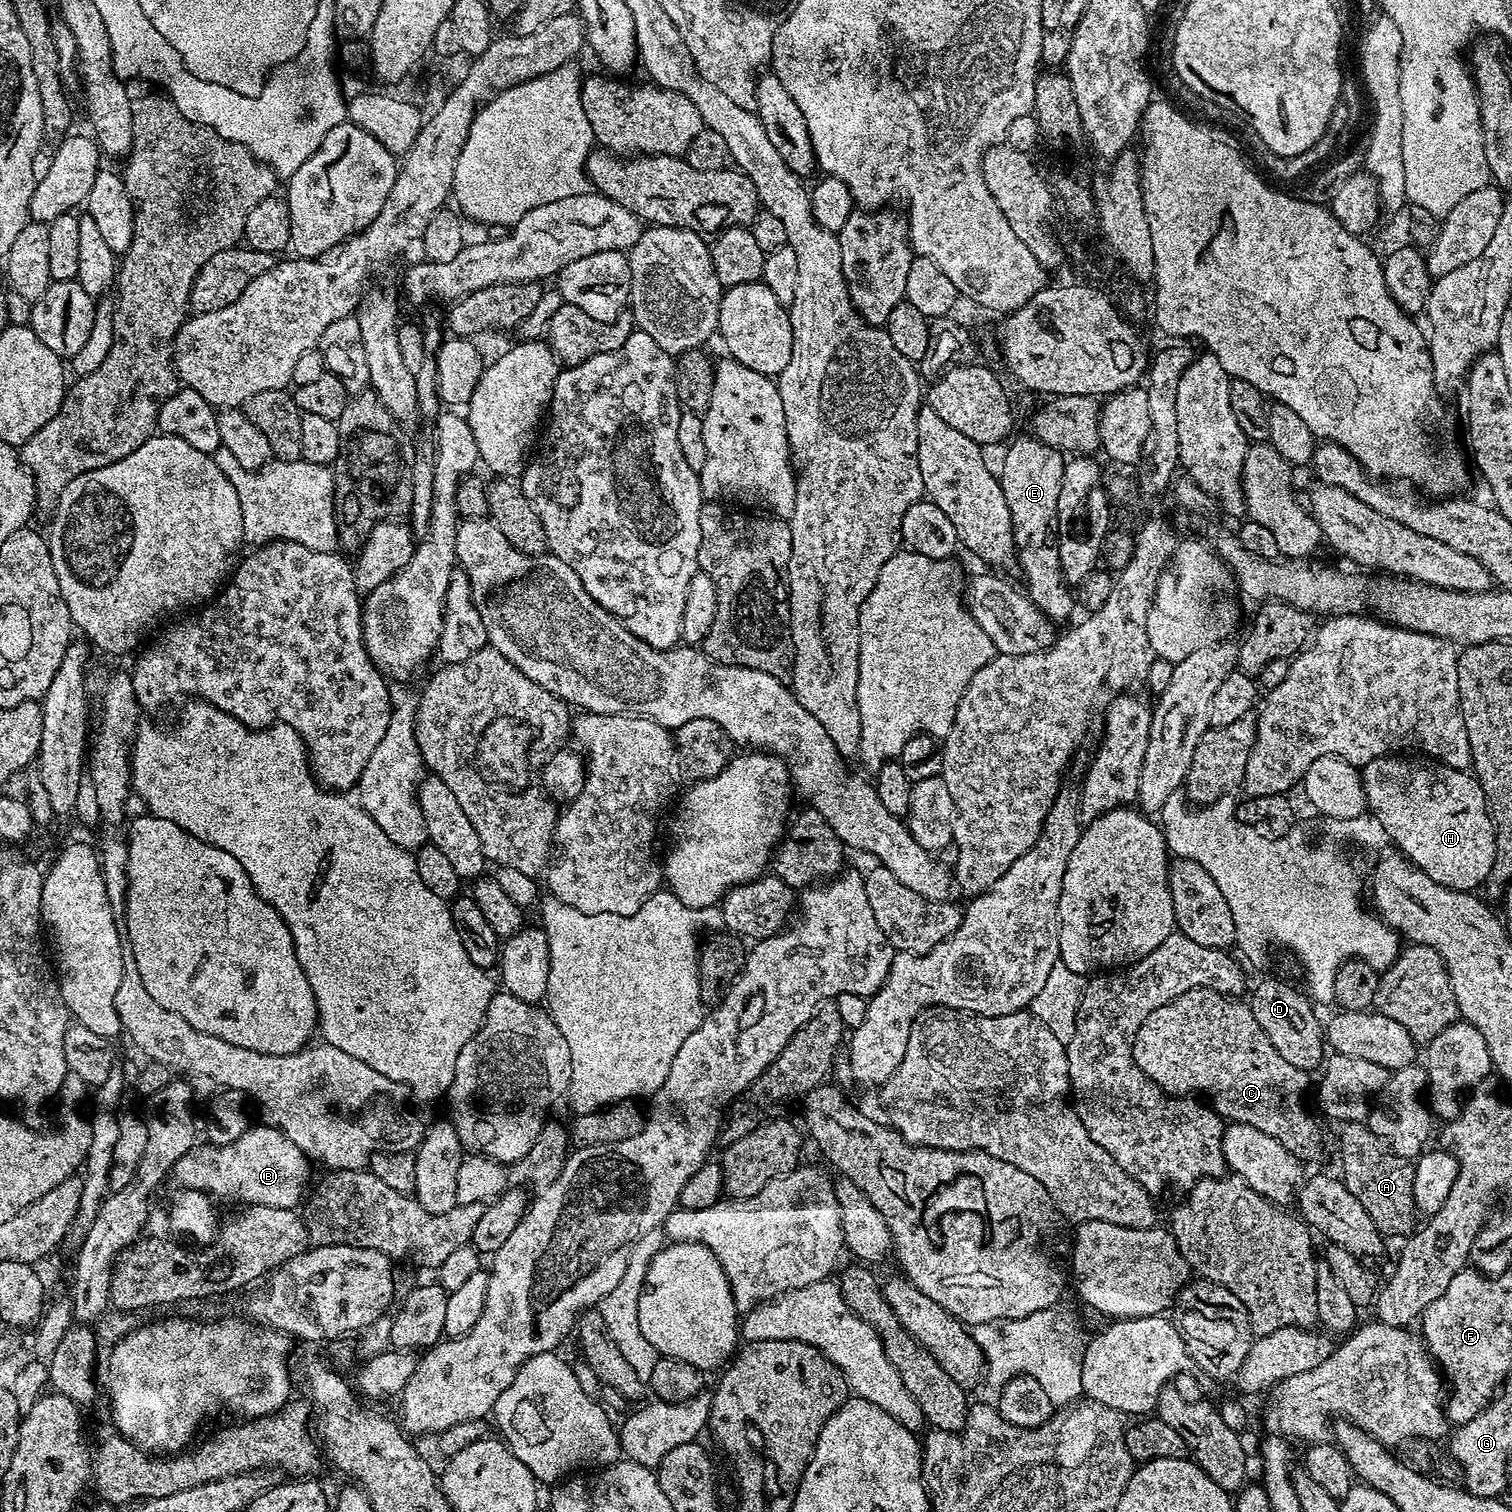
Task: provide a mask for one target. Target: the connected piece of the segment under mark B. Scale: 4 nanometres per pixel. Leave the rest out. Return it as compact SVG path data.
M263 1122L257 1125L257 1128L256 1125L248 1127L233 1140L216 1144L201 1143L182 1154L171 1170L171 1179L176 1179L181 1184L179 1187L189 1193L207 1193L217 1201L241 1200L244 1206L261 1204L295 1209L309 1187L309 1157L286 1133L269 1128Z

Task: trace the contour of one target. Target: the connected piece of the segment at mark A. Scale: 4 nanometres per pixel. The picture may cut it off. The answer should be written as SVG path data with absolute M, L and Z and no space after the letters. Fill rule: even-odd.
M1349 1120L1340 1128L1340 1168L1346 1190L1366 1206L1381 1233L1407 1237L1417 1227L1418 1213L1412 1202L1414 1164L1407 1156L1385 1150L1367 1123ZM1413 1227L1413 1228L1412 1228ZM1412 1228L1412 1229L1411 1229Z

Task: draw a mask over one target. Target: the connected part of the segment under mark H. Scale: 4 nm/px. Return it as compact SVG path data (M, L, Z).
M1393 754L1391 756L1379 756L1361 767L1361 777L1363 780L1363 793L1366 794L1367 811L1369 815L1376 817L1382 825L1384 836L1389 839L1397 848L1401 855L1407 857L1416 868L1422 870L1427 877L1439 885L1459 892L1475 891L1487 881L1490 867L1494 864L1494 828L1493 820L1489 816L1488 803L1485 801L1486 790L1484 786L1472 776L1473 773L1465 769L1456 769L1444 765L1434 765L1424 758L1412 758L1408 760L1406 756Z

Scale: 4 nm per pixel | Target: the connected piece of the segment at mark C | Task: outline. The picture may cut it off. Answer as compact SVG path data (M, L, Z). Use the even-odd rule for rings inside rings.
M1209 988L1186 990L1186 994L1174 998L1170 1002L1166 1002L1166 1006L1158 1006L1158 1010L1146 1014L1142 1026L1138 1026L1138 1034L1132 1040L1132 1057L1138 1066L1138 1070L1142 1070L1142 1074L1146 1074L1146 1078L1153 1080L1168 1095L1188 1096L1200 1091L1201 1097L1209 1096L1212 1099L1209 1100L1211 1107L1215 1108L1218 1115L1225 1121L1254 1126L1254 1130L1262 1130L1262 1134L1270 1134L1270 1138L1278 1138L1278 1142L1282 1142L1282 1146L1286 1146L1286 1150L1290 1150L1294 1155L1299 1156L1301 1161L1308 1162L1311 1156L1319 1154L1320 1136L1316 1133L1316 1120L1308 1113L1308 1104L1304 1101L1308 1096L1309 1073L1303 1072L1298 1066L1290 1066L1290 1062L1286 1062L1286 1058L1282 1058L1282 1054L1278 1054L1278 1050L1274 1050L1270 1038L1266 1038L1262 1026L1258 1026L1258 1021L1254 1019L1251 1007L1243 999L1223 996Z

